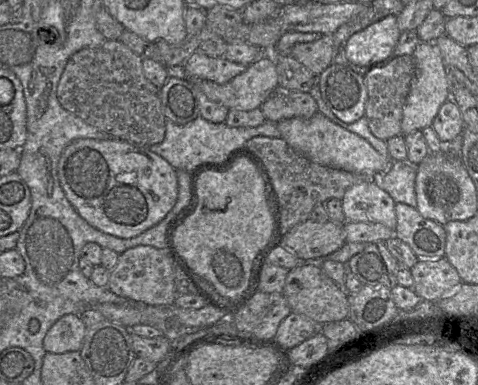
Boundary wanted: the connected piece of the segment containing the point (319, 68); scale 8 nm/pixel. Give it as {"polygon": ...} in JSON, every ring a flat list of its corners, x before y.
{"polygon":[[322,35,315,41,295,44,289,54,318,76,332,64,333,46,333,35]]}

